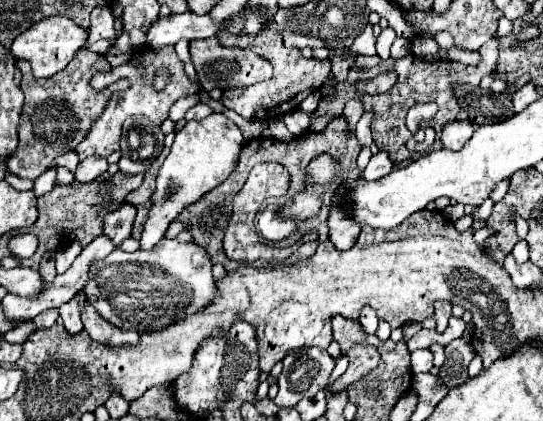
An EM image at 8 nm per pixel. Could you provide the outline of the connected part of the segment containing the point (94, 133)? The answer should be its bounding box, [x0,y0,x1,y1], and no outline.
[74,46,200,162]

